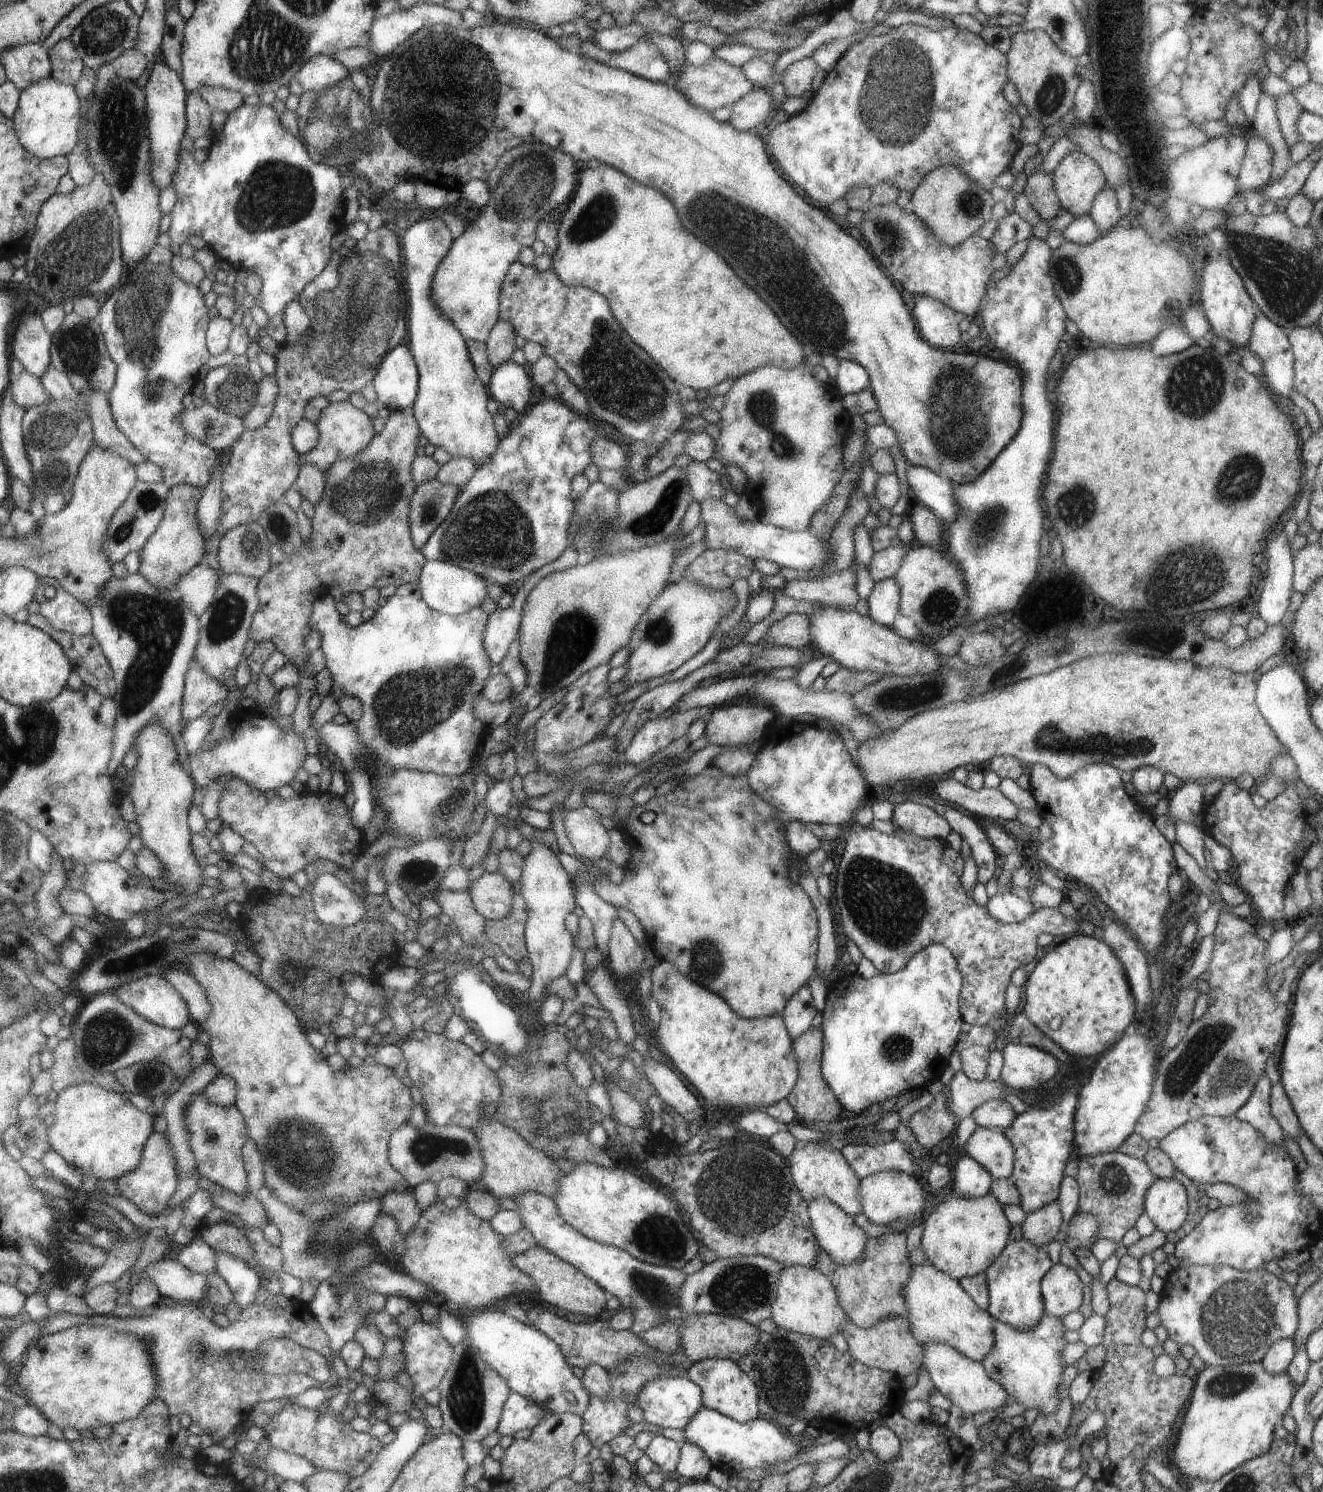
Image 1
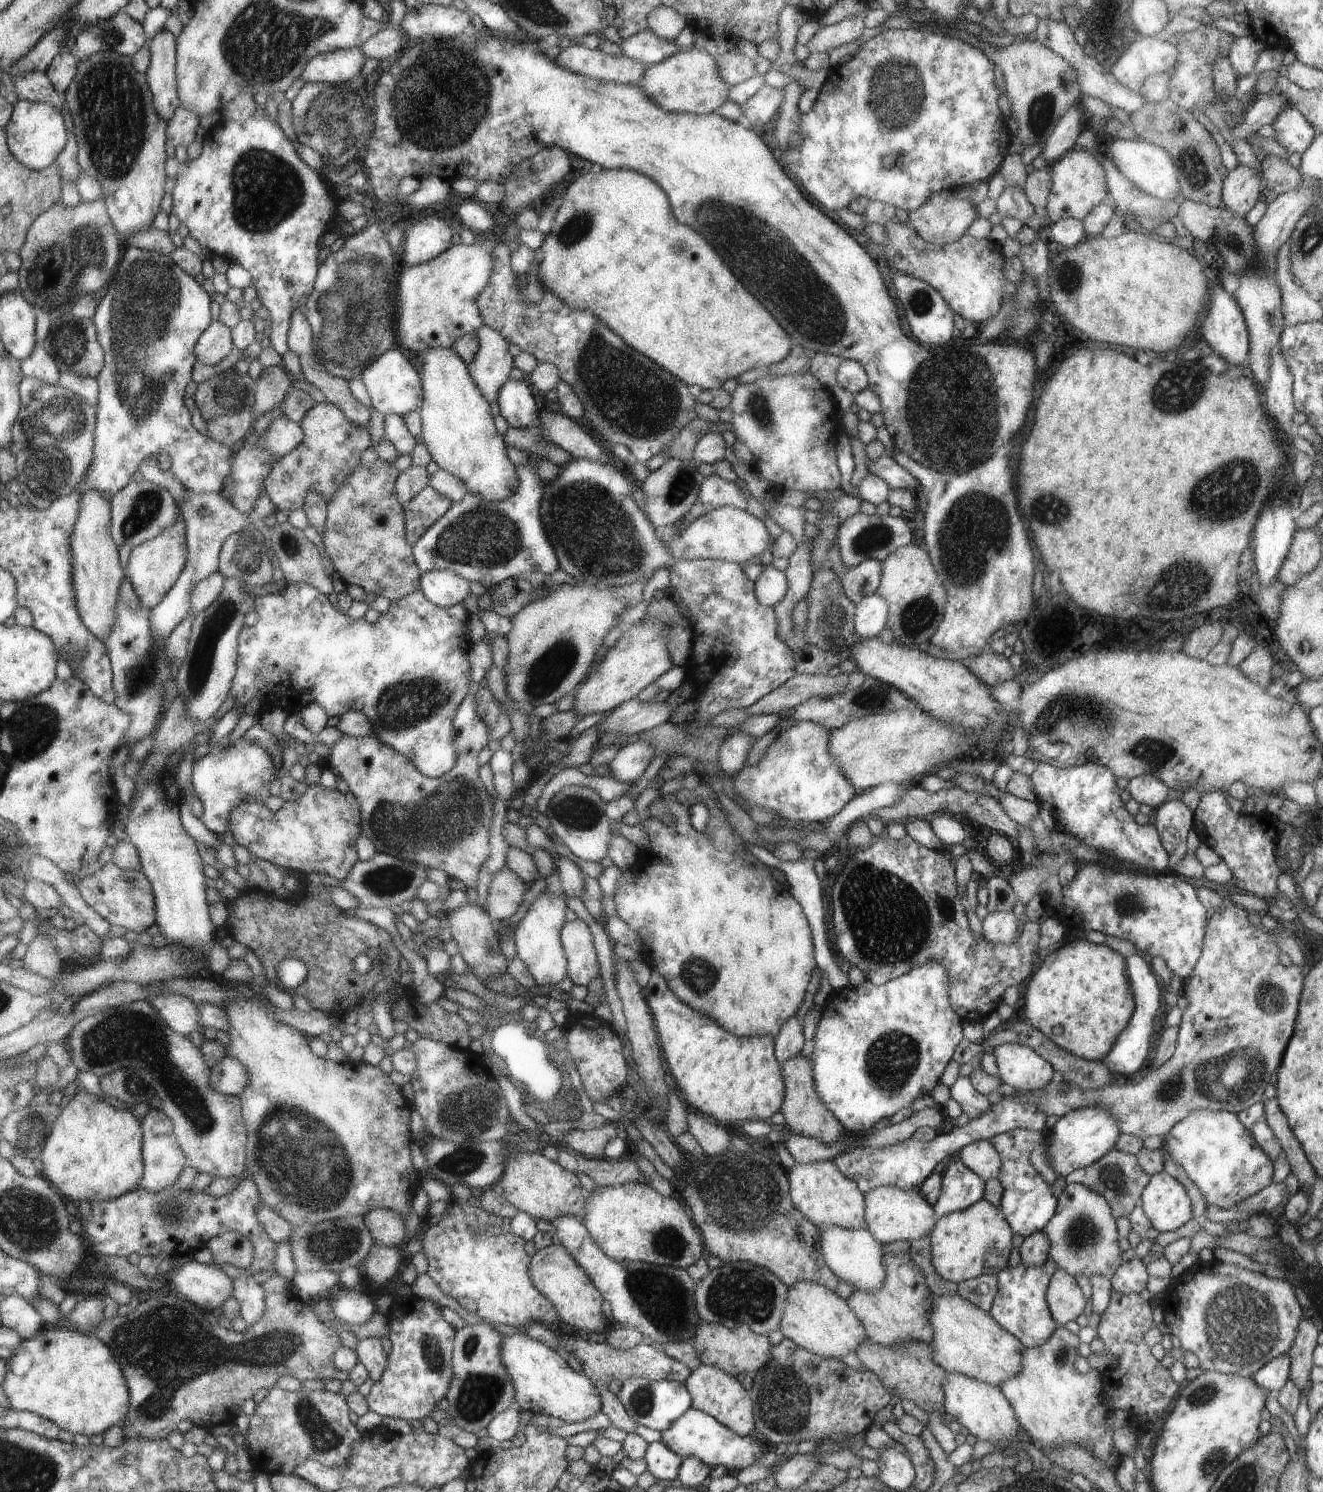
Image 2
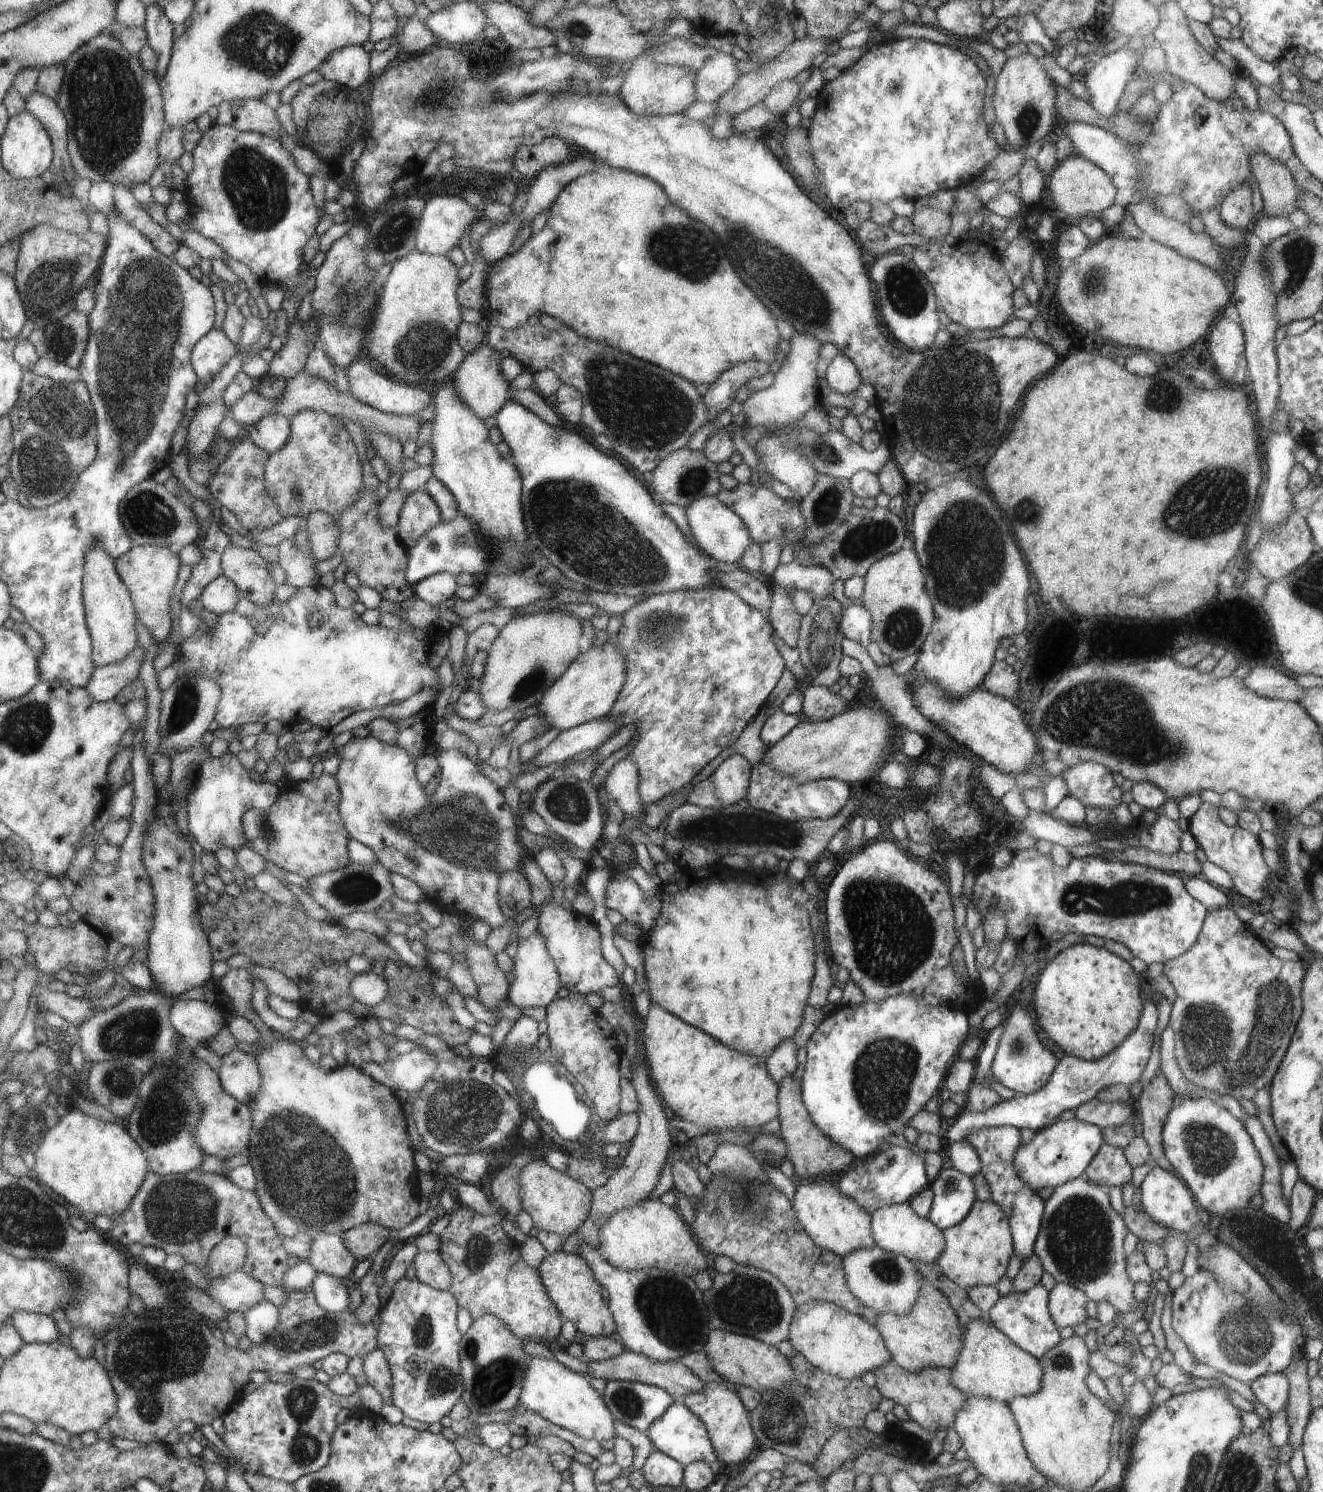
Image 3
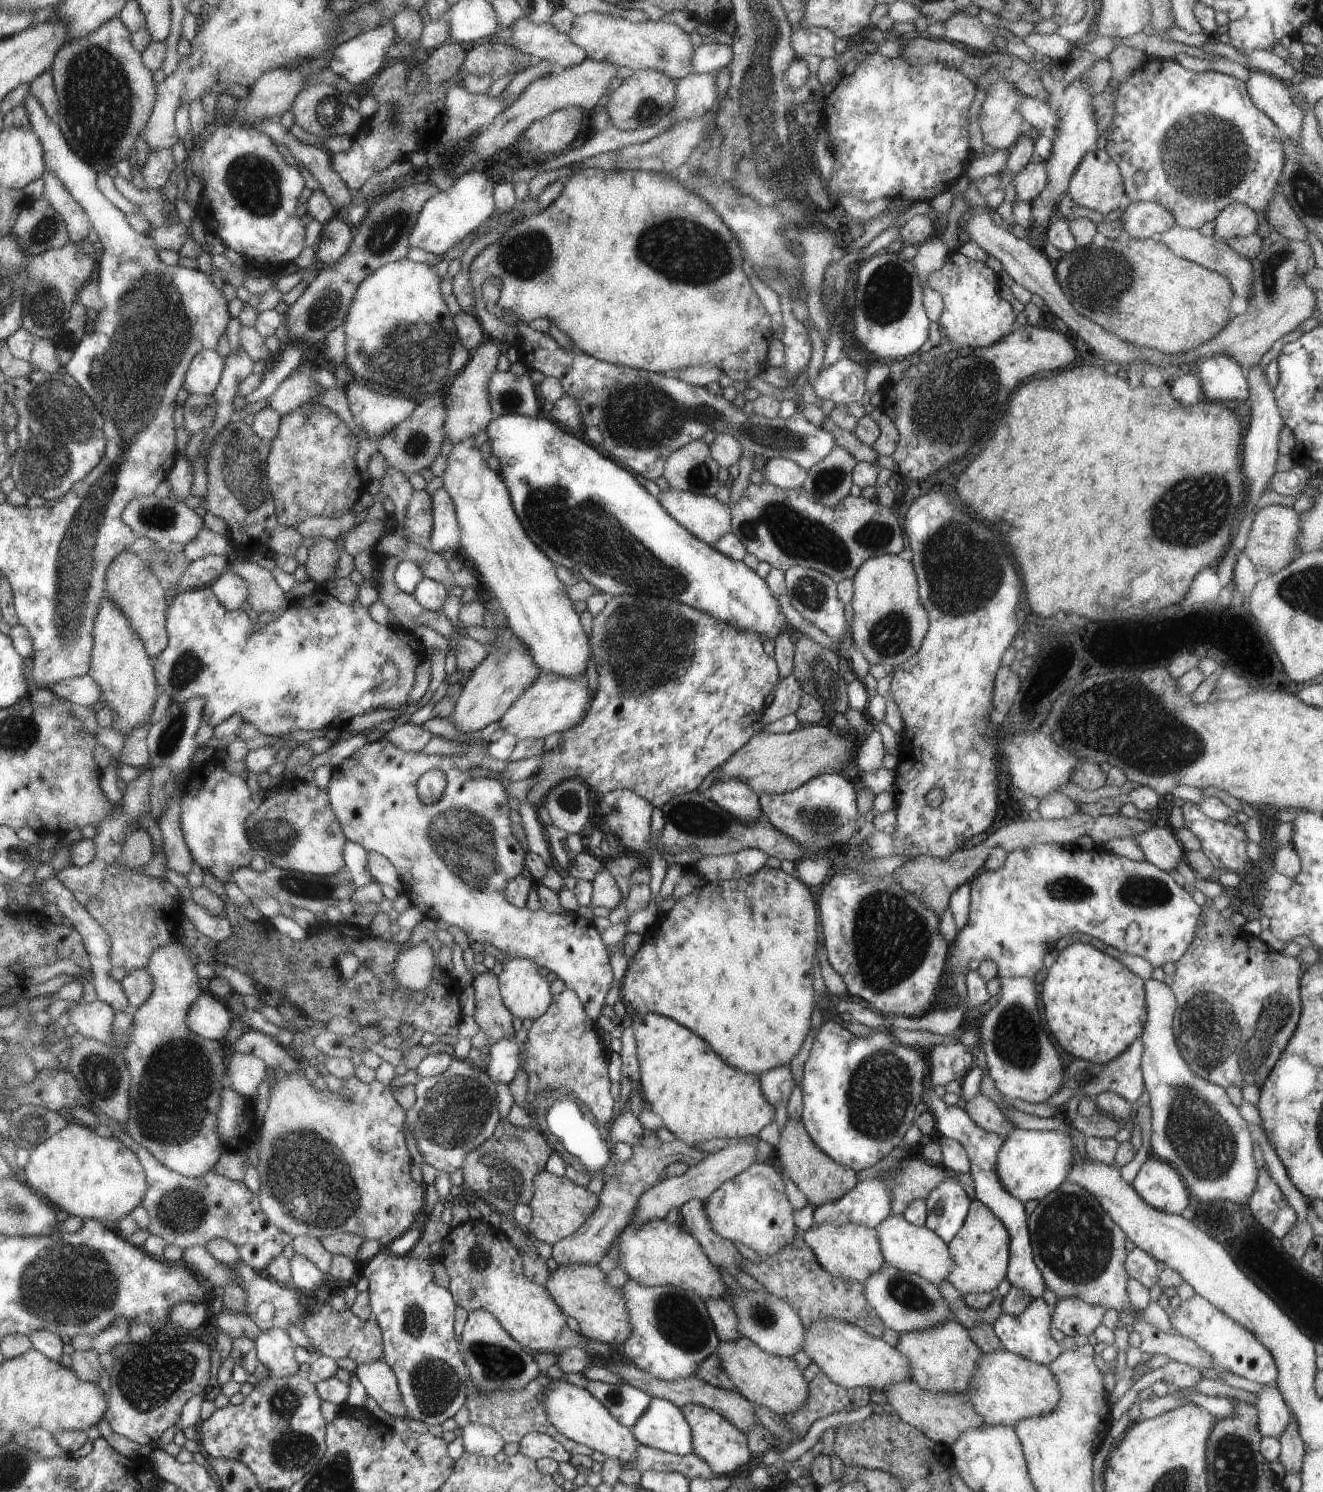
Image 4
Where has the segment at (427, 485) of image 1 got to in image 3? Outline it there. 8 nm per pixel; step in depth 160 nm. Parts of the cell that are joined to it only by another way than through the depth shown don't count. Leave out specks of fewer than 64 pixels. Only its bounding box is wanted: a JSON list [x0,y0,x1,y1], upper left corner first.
[397,492,441,548]

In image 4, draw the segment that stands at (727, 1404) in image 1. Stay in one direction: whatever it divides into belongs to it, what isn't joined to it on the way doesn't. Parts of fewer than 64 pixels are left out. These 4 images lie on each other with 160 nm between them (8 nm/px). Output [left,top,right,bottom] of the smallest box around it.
[681,1404,752,1475]

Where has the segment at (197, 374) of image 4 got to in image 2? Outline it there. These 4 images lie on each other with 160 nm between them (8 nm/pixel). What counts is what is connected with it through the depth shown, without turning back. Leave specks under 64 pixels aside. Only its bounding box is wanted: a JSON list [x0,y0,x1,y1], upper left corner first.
[195,321,234,366]

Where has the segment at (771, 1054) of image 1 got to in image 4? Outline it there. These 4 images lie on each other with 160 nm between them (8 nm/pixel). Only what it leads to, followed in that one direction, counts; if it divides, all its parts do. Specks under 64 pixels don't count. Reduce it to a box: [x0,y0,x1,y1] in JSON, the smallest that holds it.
[633,1013,774,1145]

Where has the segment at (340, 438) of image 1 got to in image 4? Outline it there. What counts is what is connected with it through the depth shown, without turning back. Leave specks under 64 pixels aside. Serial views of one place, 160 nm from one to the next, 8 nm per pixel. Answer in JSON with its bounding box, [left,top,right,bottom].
[266,404,364,527]

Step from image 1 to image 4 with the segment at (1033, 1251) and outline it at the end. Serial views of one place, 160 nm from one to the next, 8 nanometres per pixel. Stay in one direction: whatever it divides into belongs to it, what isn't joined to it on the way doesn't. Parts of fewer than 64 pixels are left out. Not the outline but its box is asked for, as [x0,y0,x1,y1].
[993,1298,1066,1365]

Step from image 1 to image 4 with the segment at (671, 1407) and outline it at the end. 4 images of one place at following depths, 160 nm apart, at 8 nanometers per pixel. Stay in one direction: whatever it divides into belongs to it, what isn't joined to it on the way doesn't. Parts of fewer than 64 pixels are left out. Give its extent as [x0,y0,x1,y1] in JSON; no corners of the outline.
[586,1381,654,1428]

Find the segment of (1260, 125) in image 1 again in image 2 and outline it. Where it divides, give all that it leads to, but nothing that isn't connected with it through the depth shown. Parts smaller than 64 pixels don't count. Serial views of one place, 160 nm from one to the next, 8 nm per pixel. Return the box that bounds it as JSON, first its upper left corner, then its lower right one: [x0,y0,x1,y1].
[1262,155,1302,194]

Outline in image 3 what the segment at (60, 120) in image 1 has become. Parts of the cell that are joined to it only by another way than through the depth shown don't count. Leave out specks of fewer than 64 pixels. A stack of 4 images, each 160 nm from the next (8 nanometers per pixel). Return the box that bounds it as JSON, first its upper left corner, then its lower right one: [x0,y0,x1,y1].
[1,110,55,178]

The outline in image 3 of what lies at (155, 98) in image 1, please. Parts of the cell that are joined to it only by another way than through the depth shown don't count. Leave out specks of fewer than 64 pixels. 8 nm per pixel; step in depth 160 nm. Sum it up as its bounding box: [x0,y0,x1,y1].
[143,3,176,79]

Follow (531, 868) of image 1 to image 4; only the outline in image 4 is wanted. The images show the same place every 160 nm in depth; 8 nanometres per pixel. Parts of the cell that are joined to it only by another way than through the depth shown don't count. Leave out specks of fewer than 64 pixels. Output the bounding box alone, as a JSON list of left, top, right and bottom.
[498,956,553,1021]

